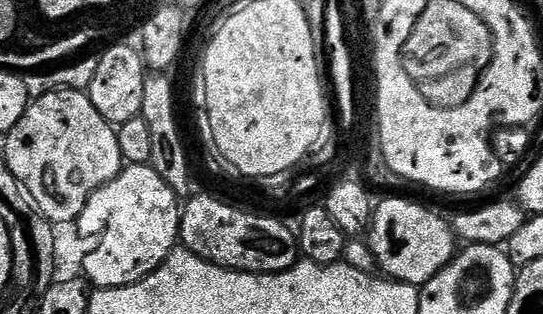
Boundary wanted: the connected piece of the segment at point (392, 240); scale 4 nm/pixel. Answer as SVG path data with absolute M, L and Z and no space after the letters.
M386 198L377 203L374 221L368 231L368 243L374 253L375 261L385 277L395 282L406 282L409 286L423 287L450 265L456 257L456 235L453 225L438 214L433 214L426 206L418 202L409 202L406 198Z

